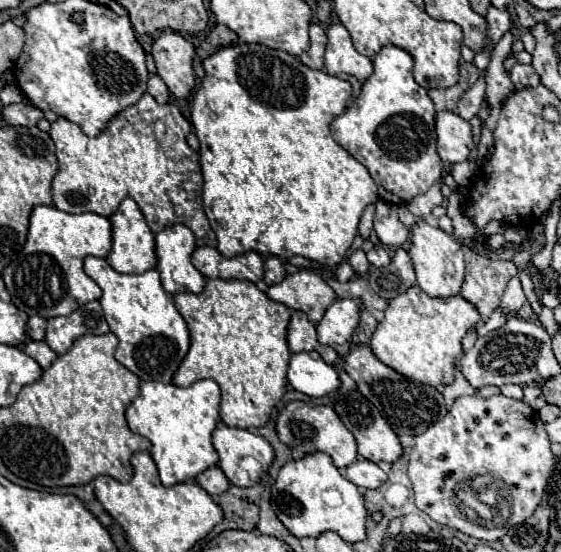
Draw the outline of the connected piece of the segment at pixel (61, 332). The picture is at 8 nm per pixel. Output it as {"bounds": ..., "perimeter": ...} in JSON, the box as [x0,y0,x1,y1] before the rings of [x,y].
{"bounds":[45,300,109,354],"perimeter":[[[97,300],[83,304],[69,316],[49,318],[47,322],[47,338],[45,342],[57,354],[65,354],[71,344],[85,334],[107,334],[109,324],[105,322],[103,308]]]}

